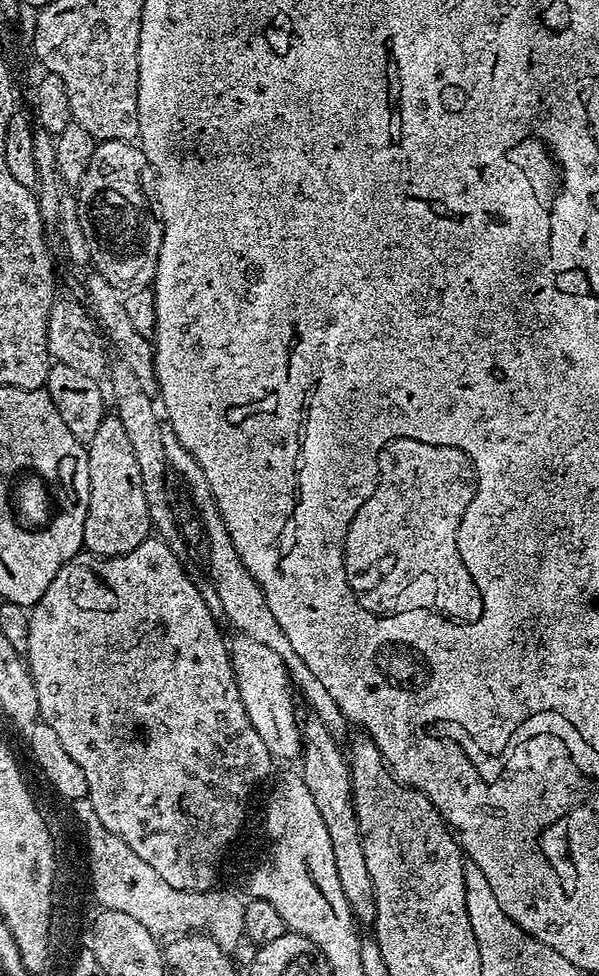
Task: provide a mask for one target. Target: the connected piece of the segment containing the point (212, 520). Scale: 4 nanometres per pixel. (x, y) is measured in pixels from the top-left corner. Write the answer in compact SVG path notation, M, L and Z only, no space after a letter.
M166 430L163 434L165 446L165 458L167 465L170 465L171 471L181 476L192 500L193 506L198 510L200 520L204 526L208 538L208 564L206 563L206 572L210 576L218 602L231 624L241 635L254 638L256 642L269 646L283 659L283 664L289 670L289 676L293 685L299 690L301 697L308 695L308 688L323 688L323 683L315 677L310 671L306 662L302 661L294 651L294 646L282 633L282 628L278 625L277 618L270 610L266 602L261 587L253 580L253 576L246 570L237 551L234 550L233 540L229 536L228 528L221 518L220 511L217 510L217 504L214 502L213 492L210 490L209 483L206 482L205 474L202 468L198 466L197 460L181 445L178 444L176 436L171 431Z

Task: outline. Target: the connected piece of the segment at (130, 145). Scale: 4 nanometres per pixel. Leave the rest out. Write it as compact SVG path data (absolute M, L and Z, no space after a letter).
M101 140L90 158L90 166L78 186L80 201L80 221L82 234L86 234L86 243L90 245L90 258L95 271L110 282L121 294L127 294L133 288L147 288L158 270L158 254L162 250L164 223L158 218L154 207L153 192L156 187L156 175L140 149L139 143L131 140Z

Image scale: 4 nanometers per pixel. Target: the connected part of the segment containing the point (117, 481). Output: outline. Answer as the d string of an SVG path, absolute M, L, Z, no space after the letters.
M108 414L105 415L102 426L98 426L94 438L87 441L86 447L88 450L88 469L90 470L90 502L86 510L83 551L96 558L130 554L130 550L134 550L134 546L149 539L153 529L142 486L141 471L138 468L137 459L134 458L129 436L125 433L125 427L122 426L119 418L115 414Z

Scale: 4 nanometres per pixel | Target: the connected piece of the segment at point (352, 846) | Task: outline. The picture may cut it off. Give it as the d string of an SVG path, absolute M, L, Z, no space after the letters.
M309 715L302 724L302 775L309 788L314 803L318 805L318 815L322 817L322 823L330 834L330 846L334 850L334 866L338 866L338 882L342 882L342 894L346 894L346 902L350 906L353 916L361 925L375 925L376 899L374 898L374 882L370 882L370 869L366 866L366 850L360 833L360 823L356 813L356 801L352 799L352 769L349 759L340 750L341 741L330 738L330 730L316 715Z

